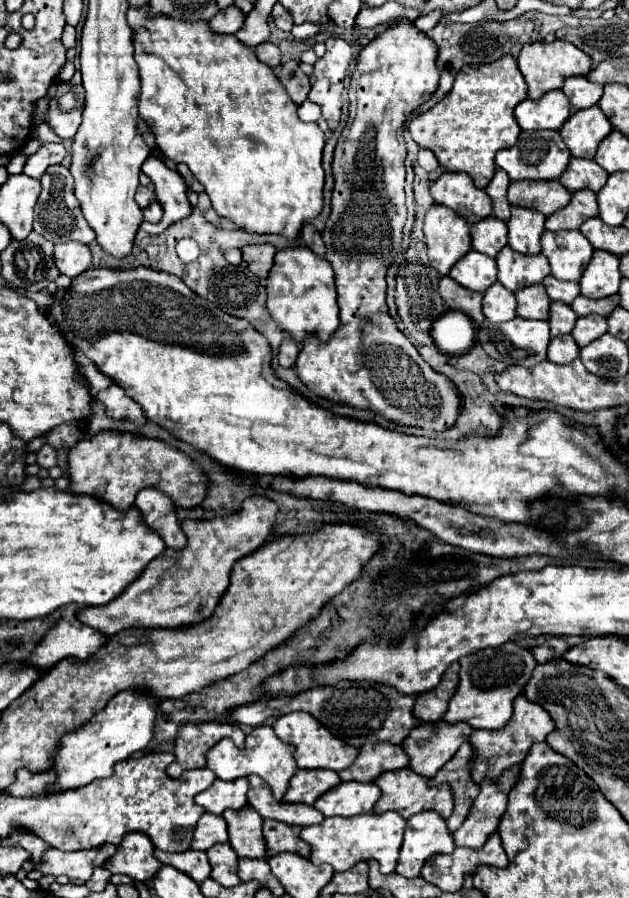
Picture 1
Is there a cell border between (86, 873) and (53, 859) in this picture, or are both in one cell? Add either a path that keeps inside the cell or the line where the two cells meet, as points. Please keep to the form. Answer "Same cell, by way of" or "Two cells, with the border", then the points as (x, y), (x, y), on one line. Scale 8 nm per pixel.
Same cell, by way of (70, 872)

